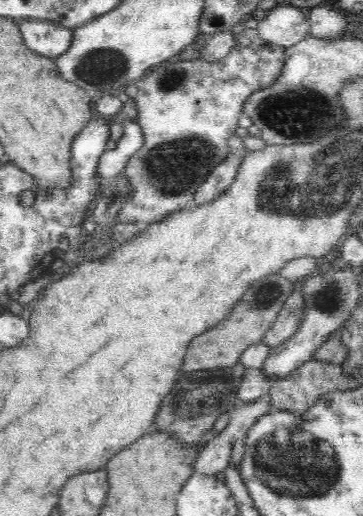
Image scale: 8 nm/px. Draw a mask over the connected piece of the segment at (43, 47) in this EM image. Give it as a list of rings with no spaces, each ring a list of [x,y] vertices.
[[[30,19],[19,22],[19,26],[25,45],[35,53],[57,58],[69,51],[73,30],[51,21]]]

